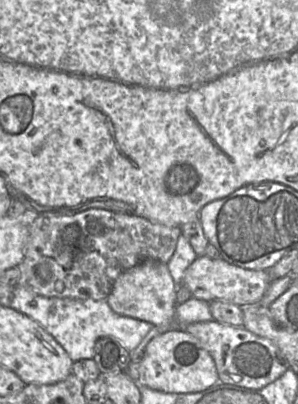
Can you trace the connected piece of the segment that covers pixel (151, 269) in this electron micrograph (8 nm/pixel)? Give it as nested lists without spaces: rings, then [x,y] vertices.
[[[145,261],[115,279],[106,301],[118,315],[142,320],[156,327],[171,327],[177,306],[176,289],[167,264]]]

